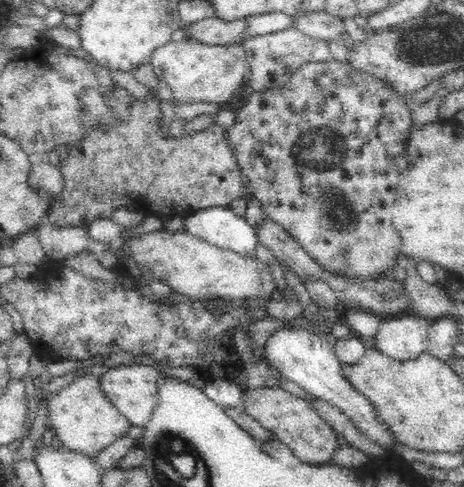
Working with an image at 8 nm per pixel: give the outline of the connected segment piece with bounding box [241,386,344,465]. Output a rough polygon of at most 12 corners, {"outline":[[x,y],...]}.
{"outline":[[280,387],[243,406],[302,461],[327,464],[344,443],[314,403]]}

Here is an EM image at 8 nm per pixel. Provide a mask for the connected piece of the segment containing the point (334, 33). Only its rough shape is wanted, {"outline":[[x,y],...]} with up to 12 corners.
{"outline":[[324,11],[295,14],[293,26],[314,39],[342,40],[341,18]]}

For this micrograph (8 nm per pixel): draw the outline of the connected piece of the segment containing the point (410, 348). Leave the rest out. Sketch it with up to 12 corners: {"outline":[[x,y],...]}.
{"outline":[[434,318],[382,322],[374,337],[384,356],[407,361],[427,352]]}

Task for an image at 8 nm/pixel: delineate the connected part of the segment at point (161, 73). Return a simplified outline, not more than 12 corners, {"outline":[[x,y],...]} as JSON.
{"outline":[[176,37],[149,60],[172,102],[232,100],[249,77],[239,44]]}

